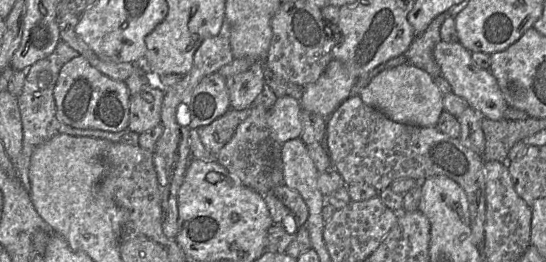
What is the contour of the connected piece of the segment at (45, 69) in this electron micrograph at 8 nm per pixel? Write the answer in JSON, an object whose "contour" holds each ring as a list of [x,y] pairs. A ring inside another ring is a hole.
{"contour":[[[60,40],[55,50],[49,56],[34,63],[29,68],[28,73],[25,74],[25,82],[22,93],[17,97],[22,121],[23,143],[21,154],[16,161],[16,170],[21,183],[28,193],[30,190],[28,173],[32,152],[38,145],[48,141],[56,135],[68,134],[71,136],[109,140],[128,145],[139,145],[140,134],[131,131],[128,128],[120,132],[110,132],[98,129],[76,129],[64,124],[57,118],[56,105],[53,95],[54,87],[62,67],[78,55],[79,53],[76,50],[70,47],[66,42]]]}

